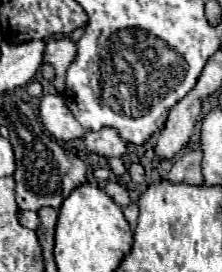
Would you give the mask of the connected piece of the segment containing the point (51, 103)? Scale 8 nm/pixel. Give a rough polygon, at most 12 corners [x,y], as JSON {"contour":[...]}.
{"contour":[[44,95],[38,117],[58,141],[80,139],[62,95]]}

